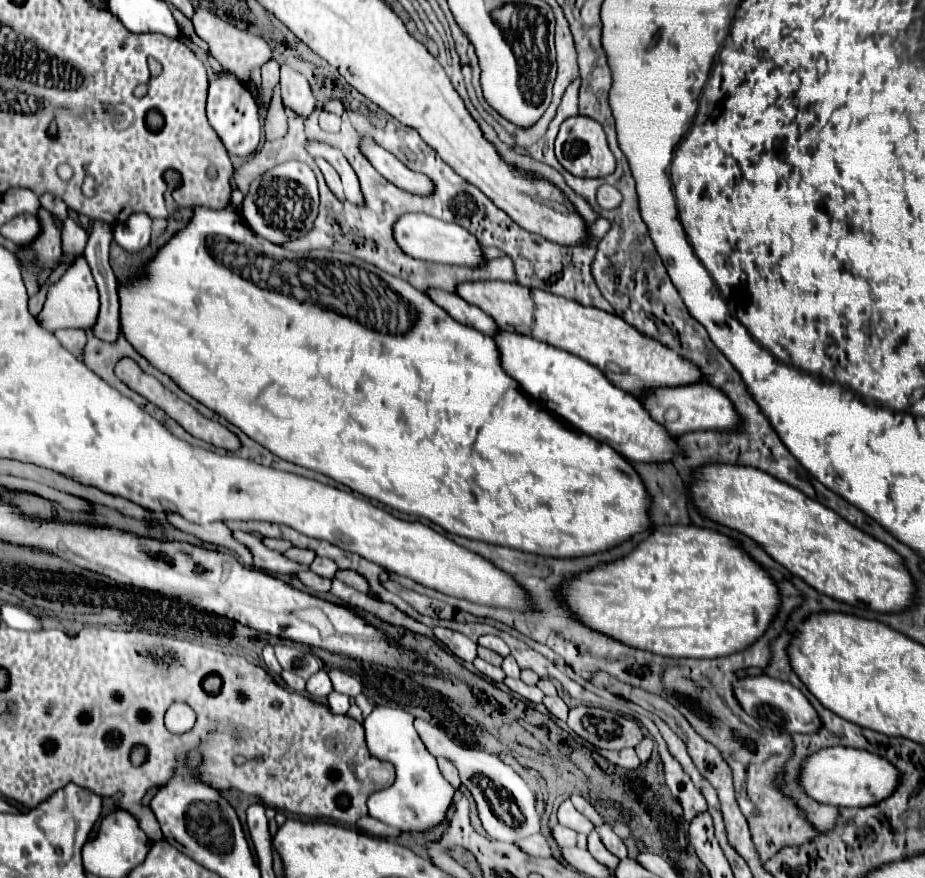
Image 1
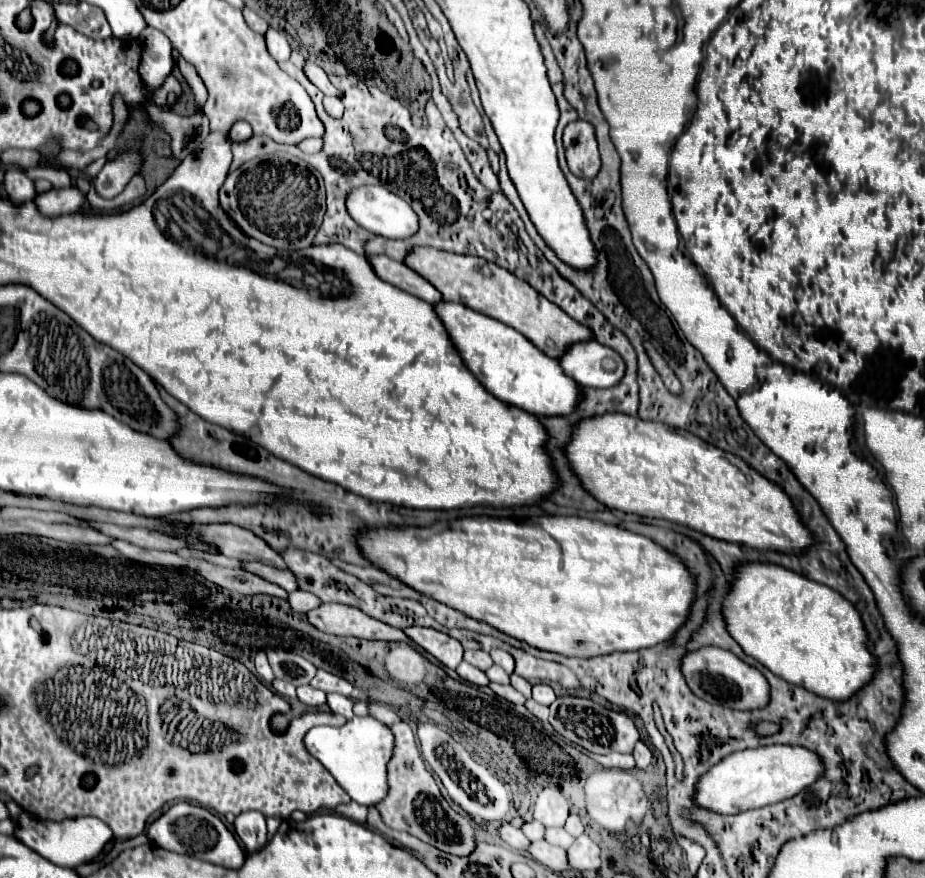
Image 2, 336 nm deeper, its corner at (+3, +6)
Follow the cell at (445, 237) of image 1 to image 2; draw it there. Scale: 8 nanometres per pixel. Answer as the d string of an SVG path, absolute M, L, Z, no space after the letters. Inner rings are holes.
M361 186L353 190L347 196L347 210L359 226L383 238L403 240L403 238L411 238L419 230L419 216L415 214L415 210L411 210L411 204L399 198L397 194L387 192L383 186Z

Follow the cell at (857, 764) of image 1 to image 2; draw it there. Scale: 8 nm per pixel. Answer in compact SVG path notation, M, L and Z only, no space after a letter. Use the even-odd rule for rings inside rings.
M773 744L759 746L753 750L741 750L729 754L713 766L697 784L695 802L705 810L719 814L737 814L749 808L761 808L767 804L783 802L799 792L803 792L811 782L823 776L823 758L805 746Z

